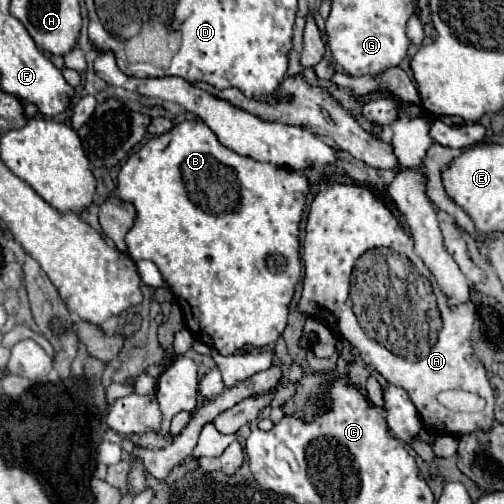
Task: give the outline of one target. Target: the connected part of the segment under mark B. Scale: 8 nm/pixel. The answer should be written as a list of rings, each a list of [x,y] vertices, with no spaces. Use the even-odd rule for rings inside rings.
[[[183,121],[183,123],[175,125],[169,133],[149,139],[137,153],[129,155],[129,159],[121,165],[121,171],[119,171],[119,177],[117,177],[117,193],[123,201],[133,203],[135,209],[137,209],[135,225],[125,237],[131,259],[133,261],[151,259],[157,265],[161,277],[169,283],[169,287],[177,295],[177,301],[179,301],[183,315],[185,315],[185,327],[189,331],[193,331],[193,335],[199,335],[199,339],[203,343],[207,343],[209,347],[215,347],[223,355],[231,355],[233,351],[245,347],[245,345],[263,347],[263,345],[271,345],[271,343],[277,341],[277,337],[283,333],[283,329],[287,325],[287,309],[289,309],[289,303],[293,299],[295,285],[301,278],[299,224],[301,223],[301,215],[305,211],[307,193],[309,193],[309,181],[307,181],[305,175],[301,175],[299,171],[287,169],[287,167],[279,167],[279,165],[261,163],[261,161],[255,161],[255,159],[249,159],[249,157],[241,157],[241,155],[233,153],[231,149],[223,147],[217,141],[217,137],[213,135],[213,131],[203,121]],[[269,257],[279,257],[279,259],[283,259],[283,263],[275,263],[275,267],[269,269],[269,265],[267,265]]]

